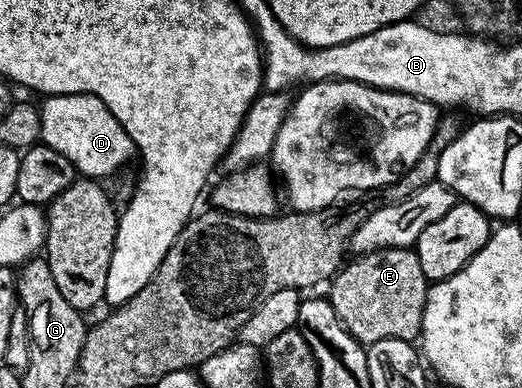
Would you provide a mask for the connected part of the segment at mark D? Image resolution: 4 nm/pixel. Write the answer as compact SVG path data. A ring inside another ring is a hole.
M53 94L42 99L41 116L42 145L61 152L69 164L73 164L82 177L104 180L114 170L125 165L137 151L129 132L121 128L117 116L105 108L105 104L92 94Z

